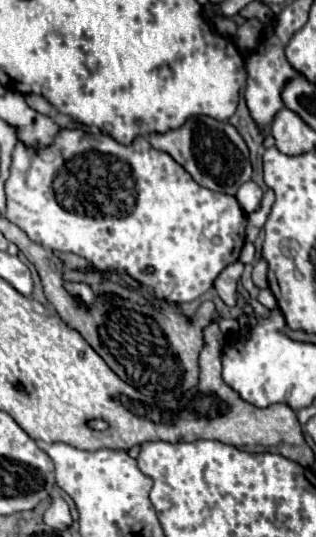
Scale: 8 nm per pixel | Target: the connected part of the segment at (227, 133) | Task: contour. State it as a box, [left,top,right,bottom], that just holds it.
[149,115,251,195]

